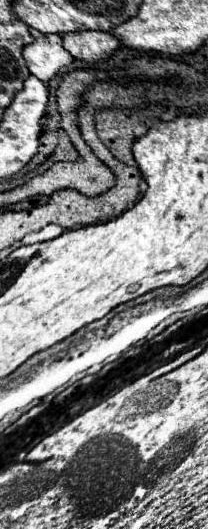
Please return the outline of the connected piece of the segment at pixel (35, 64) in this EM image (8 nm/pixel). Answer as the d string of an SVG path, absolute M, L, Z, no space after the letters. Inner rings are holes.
M43 34L23 48L23 56L33 76L43 82L49 82L61 68L67 68L73 62L73 56L63 48L61 36Z

